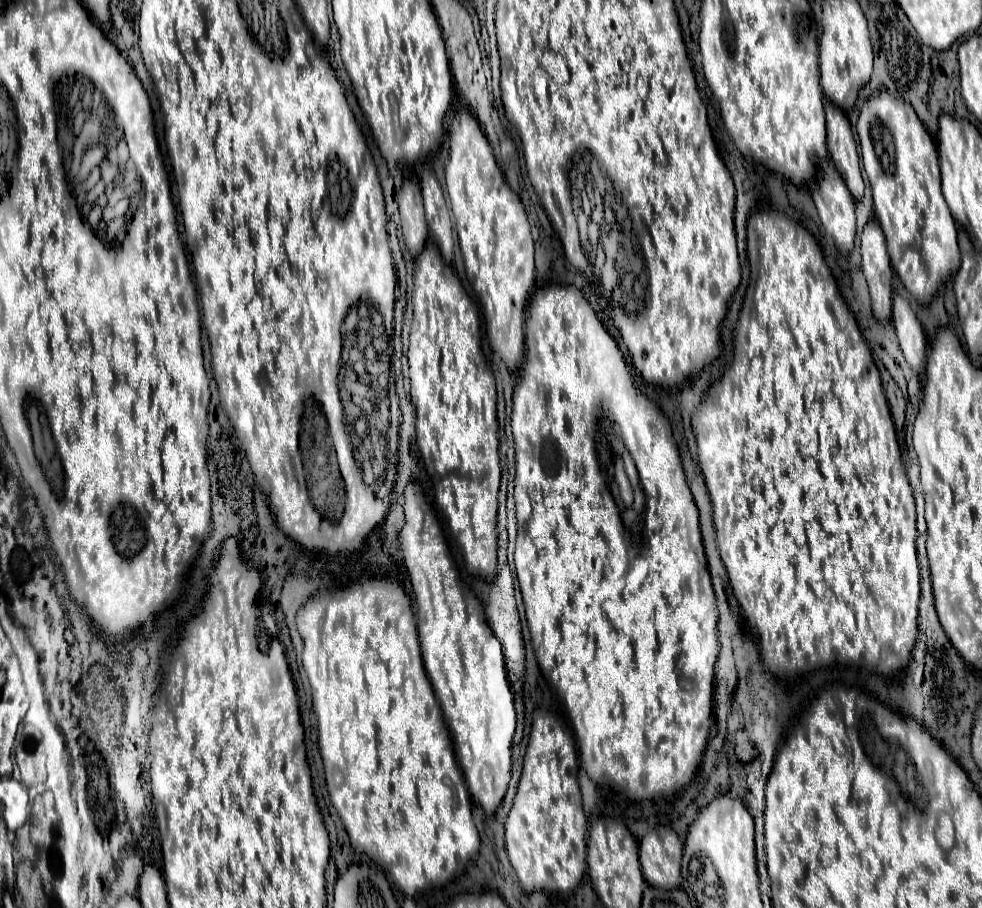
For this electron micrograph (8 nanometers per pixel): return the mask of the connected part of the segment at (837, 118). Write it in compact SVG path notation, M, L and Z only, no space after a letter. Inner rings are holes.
M825 101L825 115L827 115L827 149L831 155L831 161L835 163L837 171L845 179L849 191L855 199L863 197L863 179L859 169L859 157L855 139L851 133L851 125L837 105Z

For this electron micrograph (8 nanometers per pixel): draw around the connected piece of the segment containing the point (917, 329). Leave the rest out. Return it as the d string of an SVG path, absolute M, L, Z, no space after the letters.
M893 295L893 323L907 363L913 367L913 371L921 373L927 355L927 335L923 333L915 311L901 295Z

